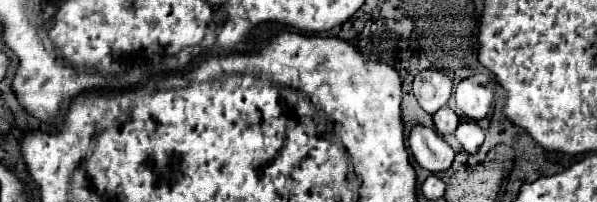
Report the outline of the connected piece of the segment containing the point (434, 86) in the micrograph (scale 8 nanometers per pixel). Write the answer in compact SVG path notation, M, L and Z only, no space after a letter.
M425 70L417 74L413 80L413 94L419 106L429 114L435 114L439 108L443 108L451 92L453 92L453 82L437 70Z

